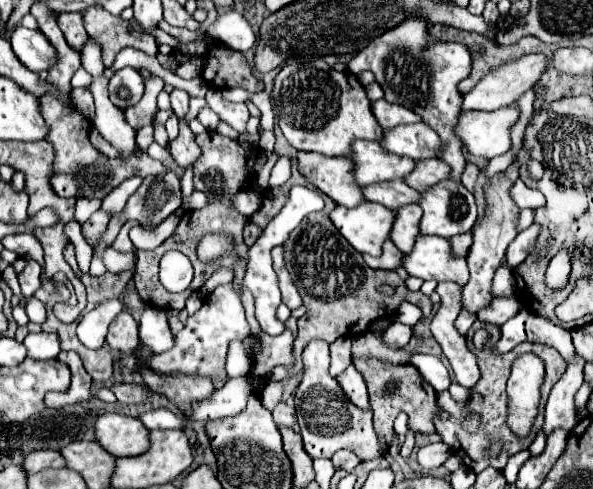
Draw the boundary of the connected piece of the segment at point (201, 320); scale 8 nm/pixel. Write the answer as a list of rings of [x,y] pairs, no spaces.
[[[225,284],[205,298],[199,312],[189,316],[185,328],[175,336],[175,348],[163,354],[155,354],[149,360],[149,366],[165,374],[183,372],[183,374],[201,374],[207,378],[225,376],[225,356],[229,342],[245,340],[247,336],[249,336],[249,324],[245,320],[241,300],[237,300],[237,292],[233,292],[233,286]]]

